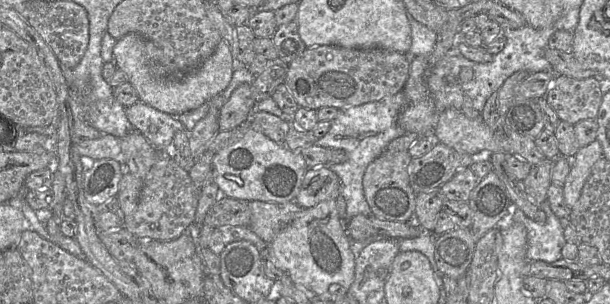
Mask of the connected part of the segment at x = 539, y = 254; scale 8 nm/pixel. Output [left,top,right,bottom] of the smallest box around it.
[502,201,566,263]

